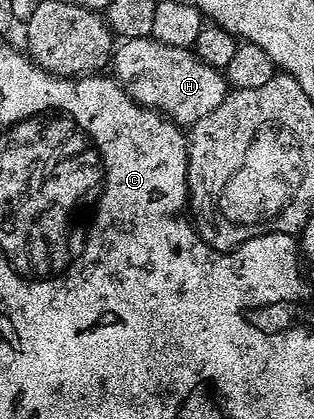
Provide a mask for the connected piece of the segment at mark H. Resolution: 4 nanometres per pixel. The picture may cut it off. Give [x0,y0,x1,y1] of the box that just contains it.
[110,37,228,128]

